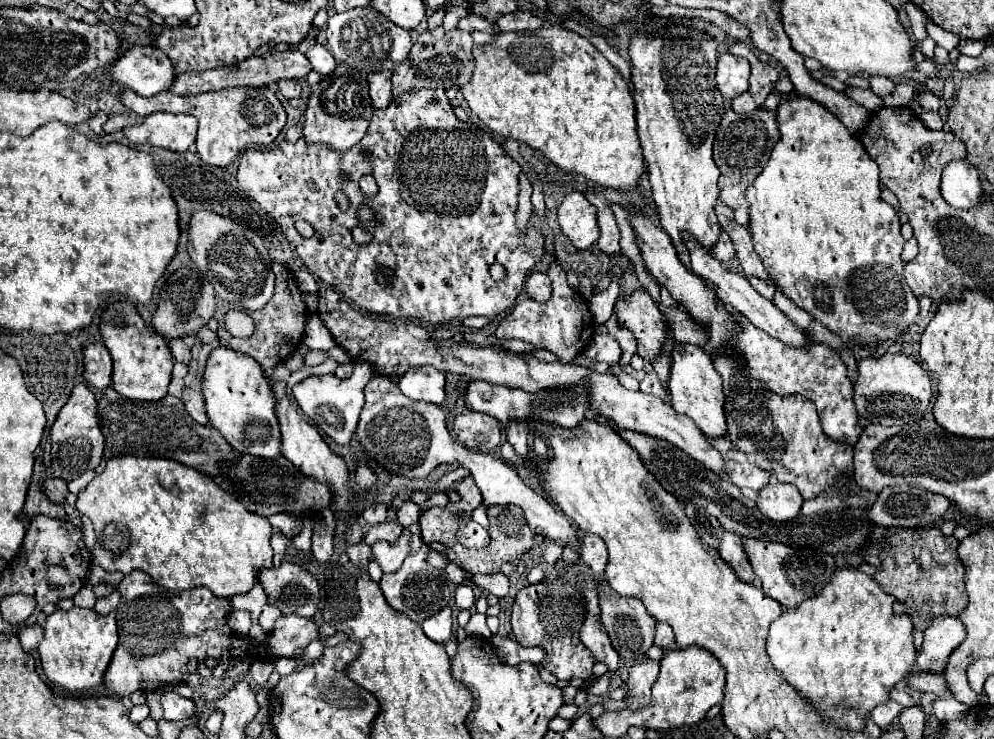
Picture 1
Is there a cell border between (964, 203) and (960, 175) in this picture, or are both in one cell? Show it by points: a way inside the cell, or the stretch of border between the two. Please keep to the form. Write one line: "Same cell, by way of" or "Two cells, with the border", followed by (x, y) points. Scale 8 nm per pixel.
Same cell, by way of (963, 202)

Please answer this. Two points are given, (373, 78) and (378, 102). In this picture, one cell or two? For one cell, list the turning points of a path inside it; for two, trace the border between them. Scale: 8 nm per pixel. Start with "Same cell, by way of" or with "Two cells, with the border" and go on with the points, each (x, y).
Same cell, by way of (375, 88), (376, 100)

